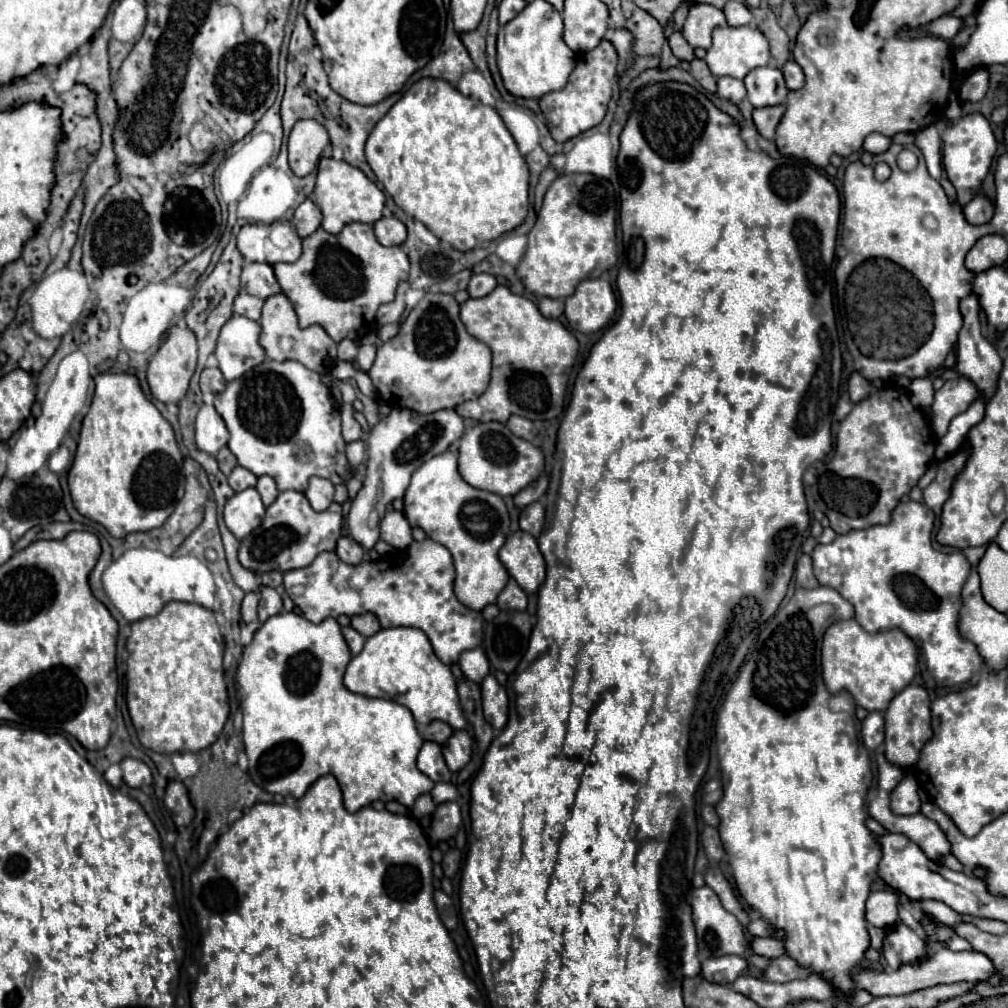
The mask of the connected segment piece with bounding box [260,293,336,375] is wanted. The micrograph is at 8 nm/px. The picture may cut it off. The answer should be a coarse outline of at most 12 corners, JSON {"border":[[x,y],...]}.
{"border":[[284,293],[266,299],[260,345],[320,375],[336,343],[320,325],[300,329]]}

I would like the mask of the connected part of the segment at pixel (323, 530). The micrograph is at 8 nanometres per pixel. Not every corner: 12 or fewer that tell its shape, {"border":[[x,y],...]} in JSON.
{"border":[[286,491],[240,541],[256,575],[306,567],[334,551],[344,513]]}

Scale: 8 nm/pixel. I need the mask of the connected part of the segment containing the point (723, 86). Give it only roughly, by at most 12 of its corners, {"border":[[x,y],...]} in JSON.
{"border":[[720,77],[716,95],[740,103],[746,87],[740,79]]}

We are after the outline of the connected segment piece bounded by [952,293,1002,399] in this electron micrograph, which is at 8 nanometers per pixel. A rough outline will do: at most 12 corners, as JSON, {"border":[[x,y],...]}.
{"border":[[960,301],[964,325],[952,369],[988,399],[1002,369],[996,347],[982,335],[980,301]]}

